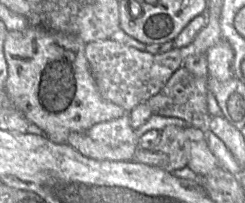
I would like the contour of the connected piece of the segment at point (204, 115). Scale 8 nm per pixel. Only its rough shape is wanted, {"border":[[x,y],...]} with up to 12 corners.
{"border":[[181,66],[146,103],[208,130],[207,79]]}

